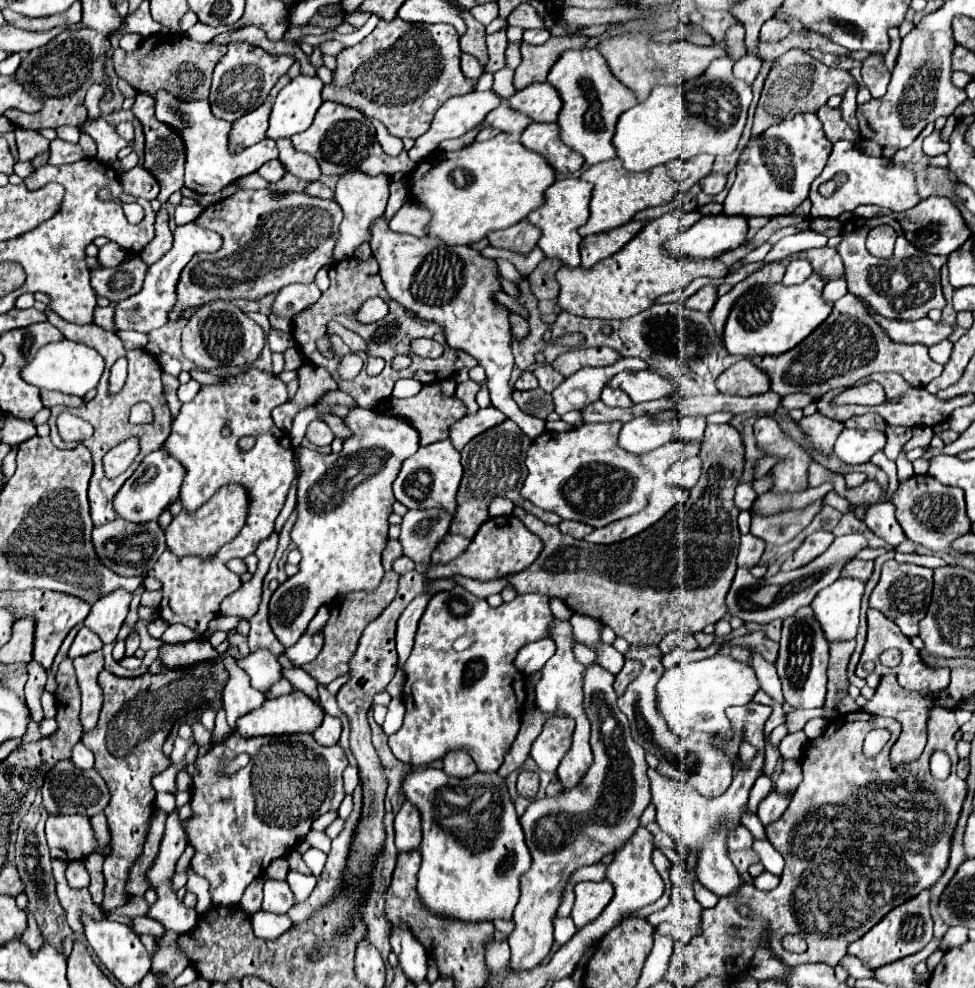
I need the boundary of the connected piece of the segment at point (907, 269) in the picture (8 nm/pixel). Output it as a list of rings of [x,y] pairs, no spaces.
[[[879,216],[879,218],[849,218],[843,224],[841,230],[841,242],[837,246],[837,252],[843,258],[845,264],[845,274],[847,274],[847,284],[849,292],[863,298],[873,310],[877,310],[885,318],[897,318],[897,320],[917,320],[927,316],[929,310],[933,308],[943,308],[943,294],[941,294],[941,282],[939,282],[939,270],[947,262],[945,256],[933,256],[917,250],[903,232],[897,238],[897,252],[895,258],[883,260],[875,258],[867,252],[865,248],[865,236],[867,230],[879,226],[879,224],[889,224],[895,228],[899,234],[901,228],[897,228],[895,220],[891,216]]]

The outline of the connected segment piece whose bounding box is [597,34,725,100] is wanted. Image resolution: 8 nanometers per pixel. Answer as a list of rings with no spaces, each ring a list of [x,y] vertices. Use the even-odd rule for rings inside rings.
[[[647,34],[617,36],[617,38],[601,42],[597,48],[603,54],[603,58],[607,60],[613,76],[621,84],[625,84],[637,96],[637,100],[647,98],[647,94],[651,92],[651,88],[655,84],[679,86],[687,80],[695,80],[701,74],[705,74],[705,70],[709,68],[713,58],[725,56],[725,50],[717,44],[715,46],[695,46],[685,40],[679,40],[673,44],[655,44],[655,42],[651,42],[651,38]]]

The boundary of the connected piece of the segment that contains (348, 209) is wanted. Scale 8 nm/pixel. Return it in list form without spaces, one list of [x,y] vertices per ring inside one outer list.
[[[351,172],[343,174],[335,188],[335,200],[343,208],[343,222],[339,226],[339,240],[333,250],[333,260],[341,262],[353,256],[353,252],[365,244],[371,242],[371,224],[383,216],[387,200],[389,200],[389,182],[385,176],[367,176],[363,172]]]

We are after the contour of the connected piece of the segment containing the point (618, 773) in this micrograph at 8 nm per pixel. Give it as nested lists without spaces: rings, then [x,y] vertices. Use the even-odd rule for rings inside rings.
[[[597,660],[585,666],[583,672],[583,706],[591,722],[591,750],[595,764],[585,774],[583,782],[557,796],[535,800],[521,816],[525,842],[533,858],[531,870],[521,878],[521,898],[515,906],[515,930],[509,936],[511,970],[531,970],[549,954],[553,944],[553,918],[559,908],[563,886],[569,876],[585,866],[595,864],[605,854],[613,854],[637,830],[639,818],[649,804],[649,782],[645,750],[633,740],[627,716],[617,708],[617,694],[613,690],[615,676],[605,670]],[[609,706],[617,720],[611,736],[601,734],[599,708]],[[603,760],[603,762],[601,762]],[[633,770],[633,778],[631,772]]]

